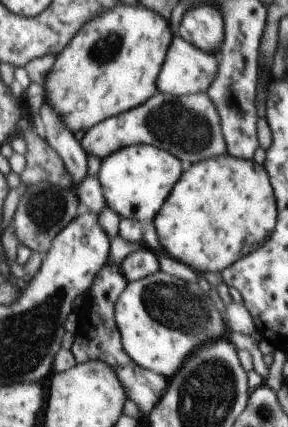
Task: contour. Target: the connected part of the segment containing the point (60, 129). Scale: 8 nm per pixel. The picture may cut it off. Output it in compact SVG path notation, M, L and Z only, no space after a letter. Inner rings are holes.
M46 102L42 104L39 110L42 121L47 131L46 141L55 149L55 152L65 163L67 172L73 179L73 192L81 184L81 181L87 177L87 156L82 149L81 143L75 139L75 135L64 125L60 116Z

